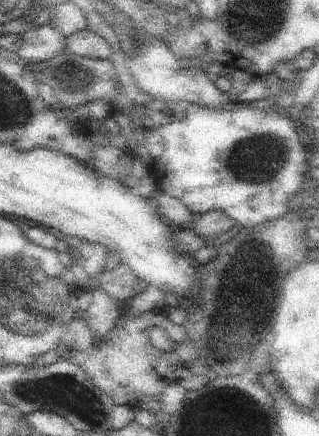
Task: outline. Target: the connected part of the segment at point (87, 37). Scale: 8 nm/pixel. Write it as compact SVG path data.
M84 29L66 40L65 53L83 58L100 58L108 60L113 49L99 34L90 29Z

